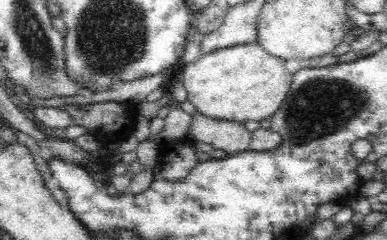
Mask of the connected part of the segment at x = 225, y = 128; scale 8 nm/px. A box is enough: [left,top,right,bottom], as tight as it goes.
[188,109,252,154]

